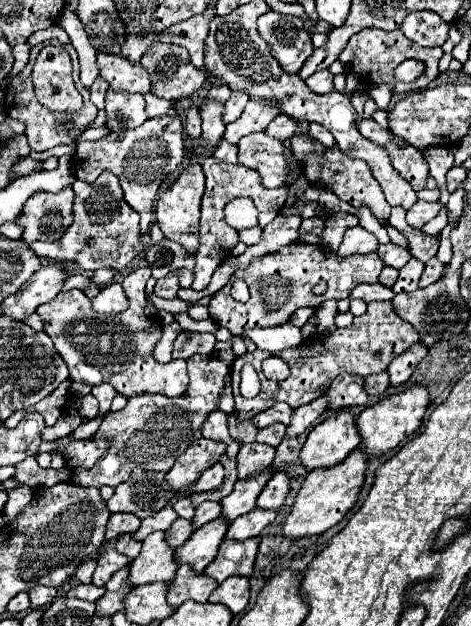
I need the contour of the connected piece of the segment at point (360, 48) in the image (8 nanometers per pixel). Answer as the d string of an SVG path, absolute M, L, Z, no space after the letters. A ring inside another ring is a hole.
M366 28L358 34L354 34L350 38L350 42L346 44L346 48L342 50L340 54L340 62L360 74L360 80L364 84L378 84L378 82L386 82L386 84L392 84L394 86L394 94L406 94L406 92L414 92L414 90L424 90L428 88L428 84L438 76L438 60L442 56L442 48L422 48L422 46L414 46L414 42L410 42L402 30L392 30L392 32L384 32L384 30L378 30L378 28ZM404 60L418 60L426 66L424 74L418 76L416 80L412 82L398 82L396 76L394 76L394 68L398 64L402 64Z

